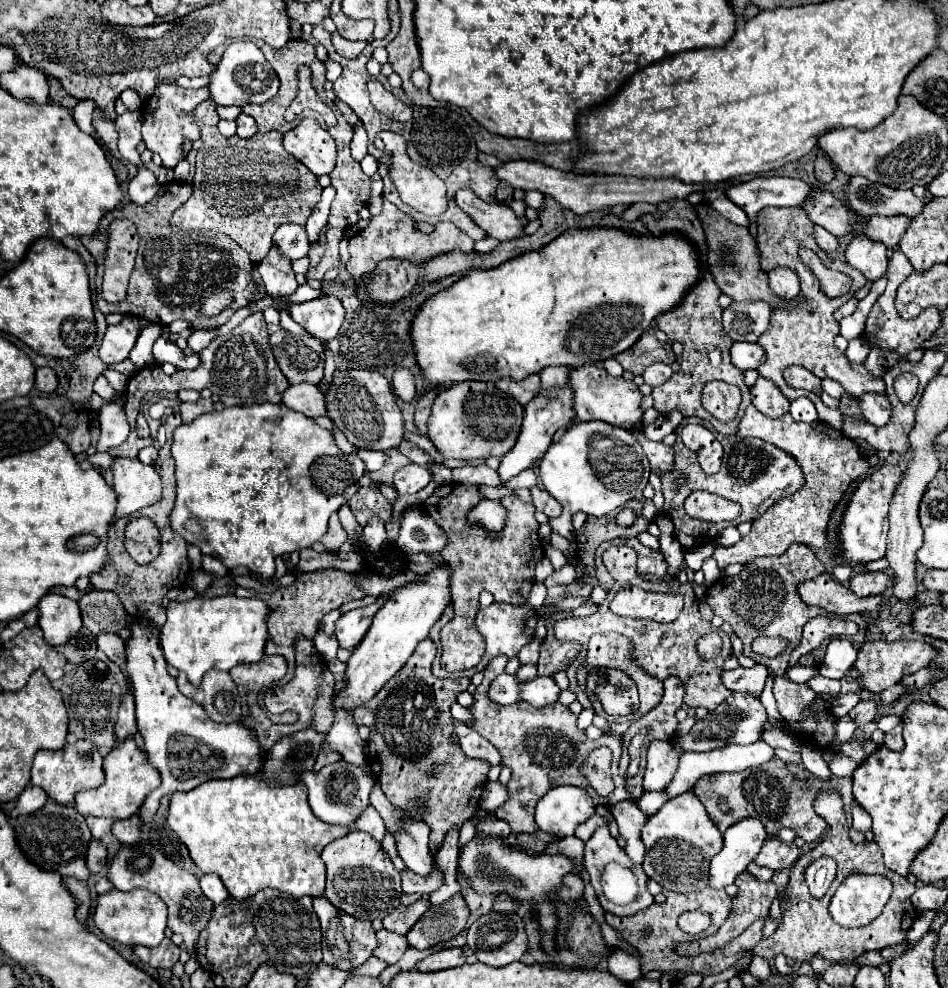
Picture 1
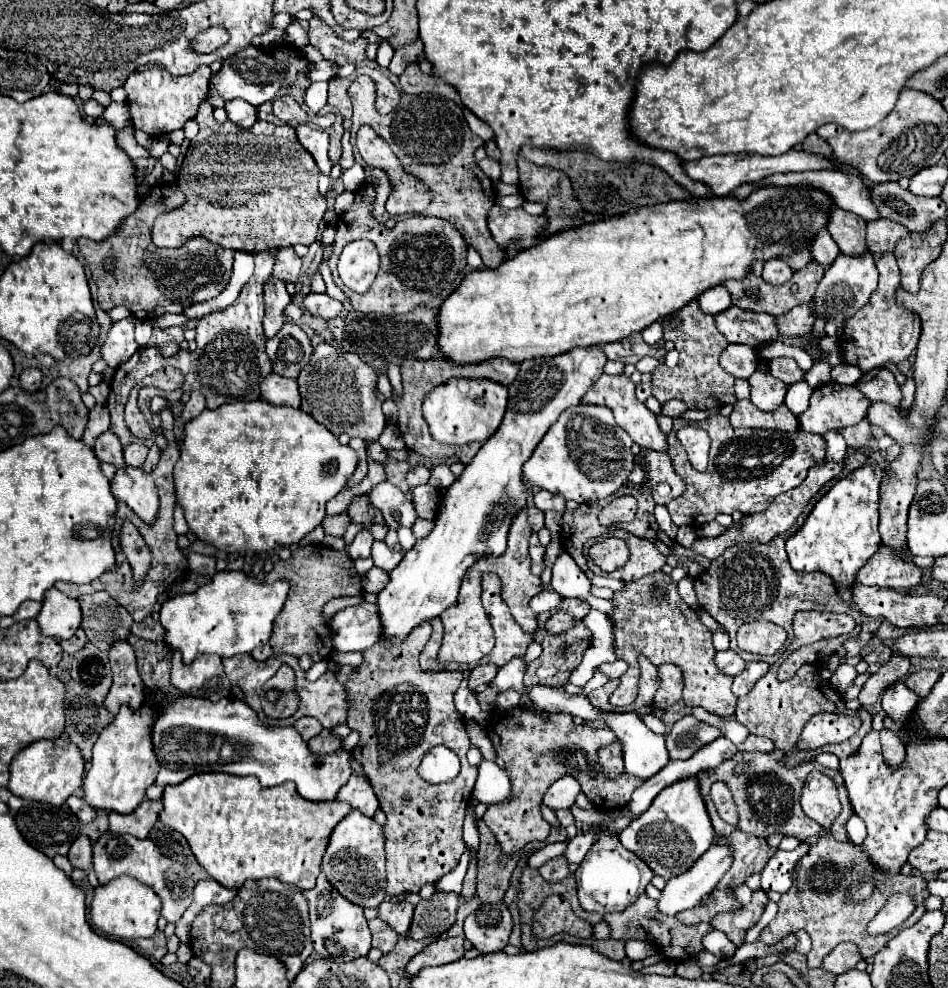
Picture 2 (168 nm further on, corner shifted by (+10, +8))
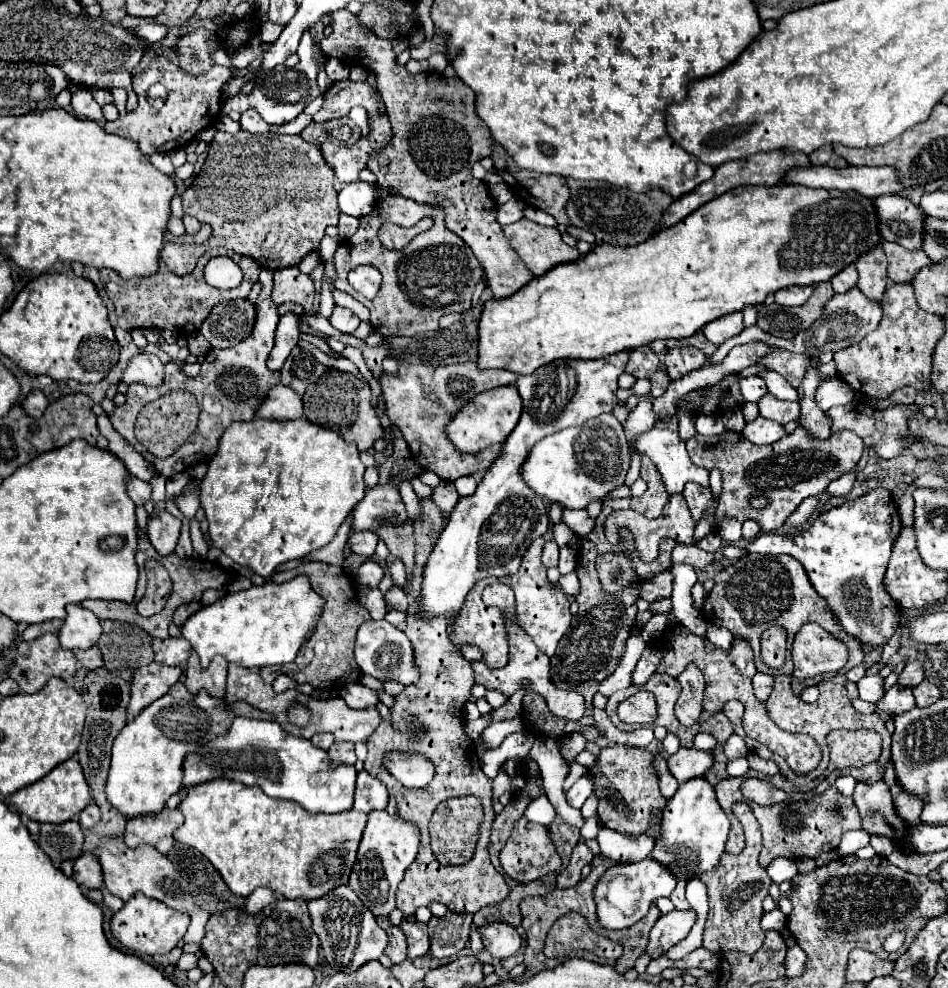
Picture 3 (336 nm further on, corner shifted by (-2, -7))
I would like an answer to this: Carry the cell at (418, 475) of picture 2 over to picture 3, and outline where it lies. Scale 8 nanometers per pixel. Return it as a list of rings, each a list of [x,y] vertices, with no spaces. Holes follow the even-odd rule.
[[[440,481],[440,485],[434,489],[434,495],[432,495],[432,501],[442,511],[448,511],[448,513],[456,507],[458,499],[460,499],[460,495],[458,495],[454,483],[450,483],[450,481]]]

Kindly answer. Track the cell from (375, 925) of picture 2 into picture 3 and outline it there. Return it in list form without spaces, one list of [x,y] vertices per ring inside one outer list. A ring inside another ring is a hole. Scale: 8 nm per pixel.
[[[400,927],[388,929],[390,943],[386,947],[386,955],[392,959],[392,963],[402,963],[406,959],[406,935]]]

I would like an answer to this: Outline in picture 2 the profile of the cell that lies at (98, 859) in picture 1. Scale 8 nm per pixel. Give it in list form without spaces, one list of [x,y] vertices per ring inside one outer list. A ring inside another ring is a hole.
[[[78,836],[68,852],[68,860],[74,868],[90,870],[92,868],[92,842],[88,836]]]

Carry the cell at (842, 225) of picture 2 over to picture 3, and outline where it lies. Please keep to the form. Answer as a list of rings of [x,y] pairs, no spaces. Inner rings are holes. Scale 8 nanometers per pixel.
[[[882,247],[872,249],[870,253],[862,255],[856,263],[858,269],[858,289],[872,301],[882,301],[886,289],[886,255]]]

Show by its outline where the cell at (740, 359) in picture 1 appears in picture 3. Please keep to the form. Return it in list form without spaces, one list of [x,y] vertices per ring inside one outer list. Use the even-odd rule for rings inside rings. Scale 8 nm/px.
[[[750,375],[748,379],[742,379],[740,381],[740,391],[742,391],[744,401],[752,401],[752,403],[758,403],[768,393],[766,383],[756,375]]]

